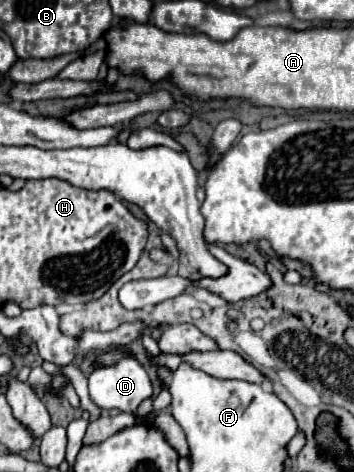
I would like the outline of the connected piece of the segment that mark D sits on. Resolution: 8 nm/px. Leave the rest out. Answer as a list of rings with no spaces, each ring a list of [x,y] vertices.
[[[127,357],[115,367],[95,369],[89,375],[89,395],[101,409],[135,413],[139,403],[153,395],[153,385],[145,367]]]

